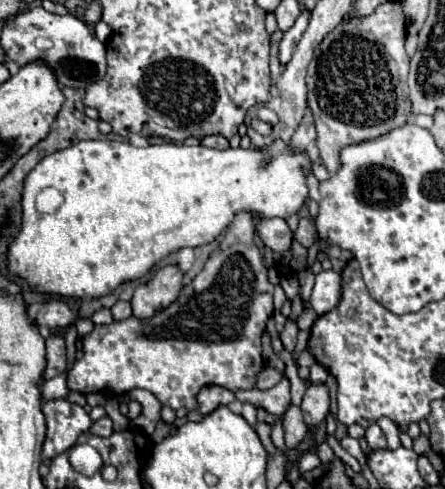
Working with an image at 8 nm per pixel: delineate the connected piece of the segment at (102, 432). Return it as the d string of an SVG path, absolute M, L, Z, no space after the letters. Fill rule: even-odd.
M103 416L101 420L93 422L89 432L91 432L91 434L95 434L95 436L105 436L105 438L107 438L107 436L111 434L111 420L109 420L109 416Z

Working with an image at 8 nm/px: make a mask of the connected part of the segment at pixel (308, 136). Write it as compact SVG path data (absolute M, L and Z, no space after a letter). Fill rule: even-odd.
M307 112L303 116L303 122L299 124L299 128L295 130L293 138L291 138L291 148L293 152L303 152L305 146L309 146L313 140L315 140L315 126L313 126L313 118L311 118L311 112Z

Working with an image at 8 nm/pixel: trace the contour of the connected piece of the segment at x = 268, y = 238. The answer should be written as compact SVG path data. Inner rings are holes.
M263 218L257 224L257 234L263 240L263 244L277 254L283 254L291 248L293 234L283 218L269 218L269 220Z

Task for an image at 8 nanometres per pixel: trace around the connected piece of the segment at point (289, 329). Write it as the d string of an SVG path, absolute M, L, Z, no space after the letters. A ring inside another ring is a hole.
M287 318L285 328L283 328L281 334L279 334L285 350L289 350L291 354L293 354L293 350L295 350L295 342L297 342L297 330L299 330L299 328L297 328L297 322L291 320L291 318Z

